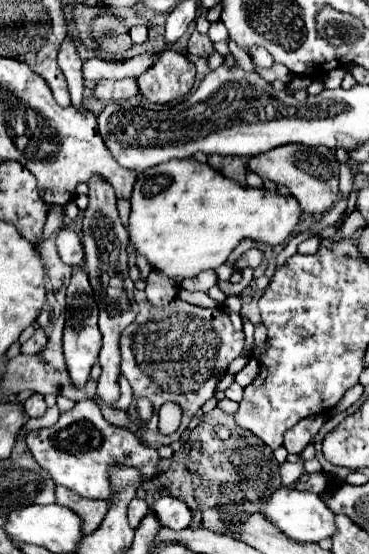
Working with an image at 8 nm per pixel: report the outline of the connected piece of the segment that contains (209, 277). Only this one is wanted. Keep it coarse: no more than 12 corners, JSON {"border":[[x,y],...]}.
{"border":[[211,270],[181,282],[187,290],[207,292],[215,284]]}

